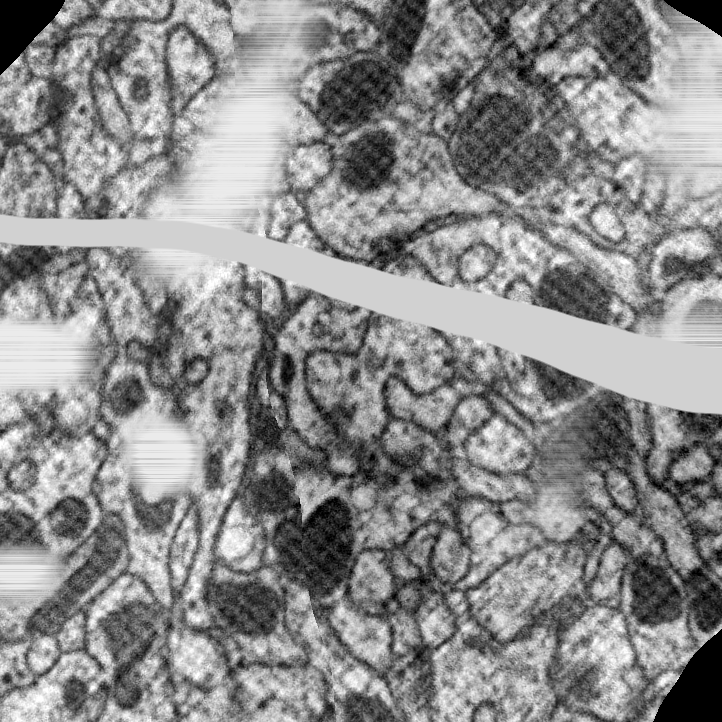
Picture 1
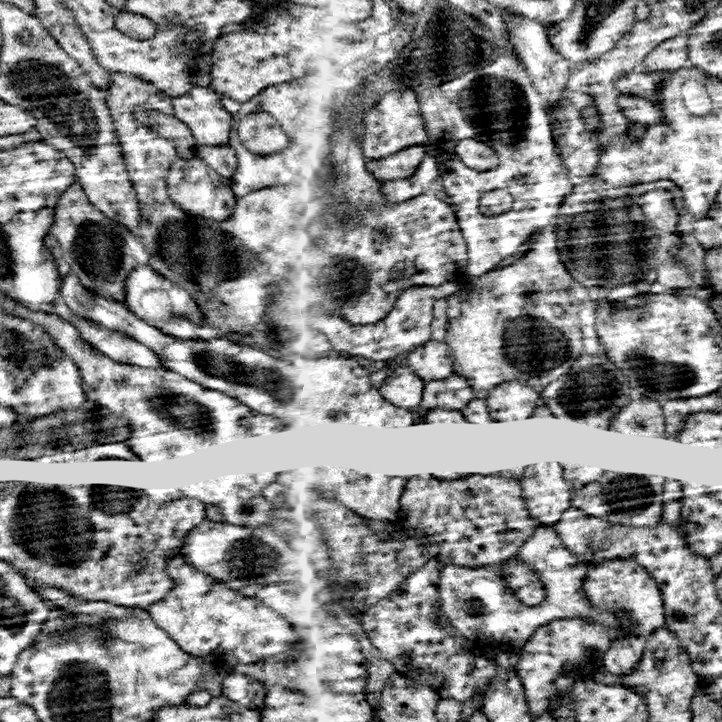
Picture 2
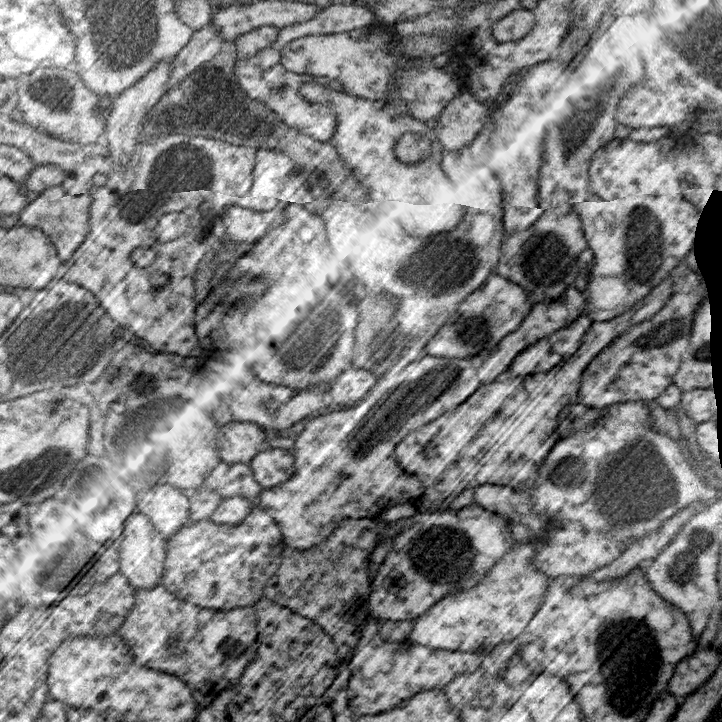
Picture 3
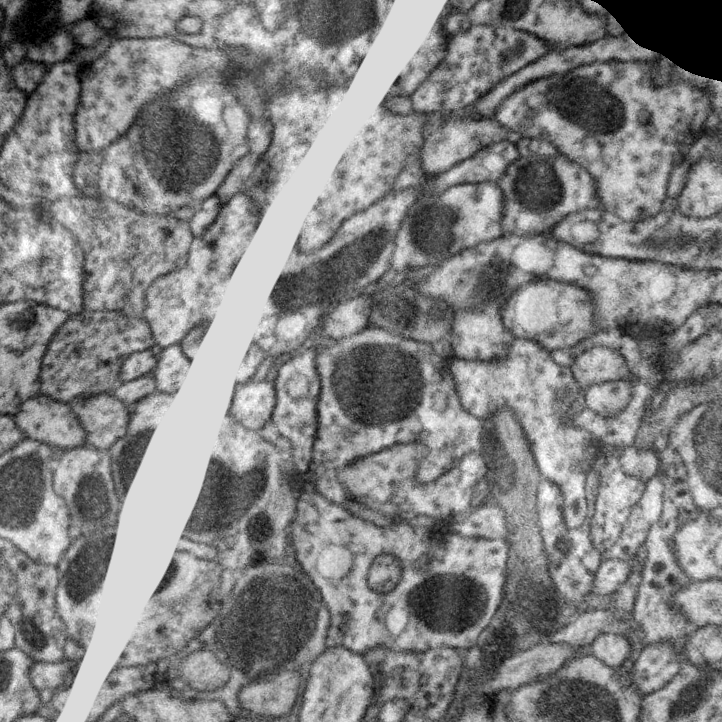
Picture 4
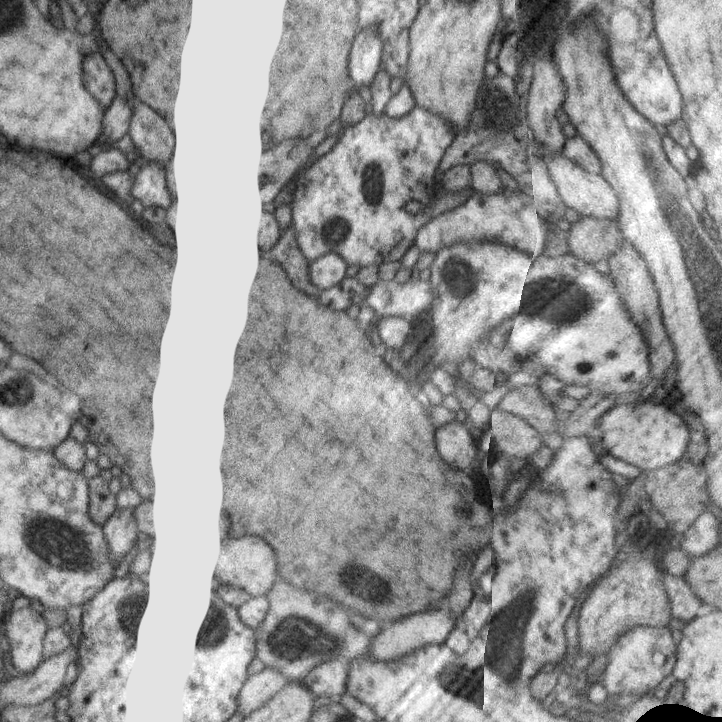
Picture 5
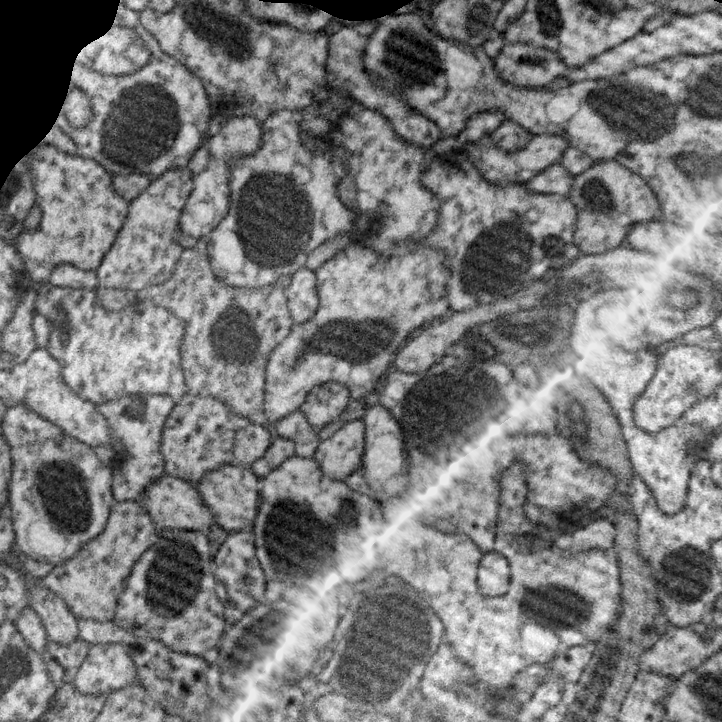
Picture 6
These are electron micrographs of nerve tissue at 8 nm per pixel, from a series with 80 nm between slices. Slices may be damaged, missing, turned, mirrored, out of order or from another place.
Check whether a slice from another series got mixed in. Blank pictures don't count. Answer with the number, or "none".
5

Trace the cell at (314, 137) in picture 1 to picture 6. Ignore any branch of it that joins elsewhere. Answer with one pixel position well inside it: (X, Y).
(172, 505)

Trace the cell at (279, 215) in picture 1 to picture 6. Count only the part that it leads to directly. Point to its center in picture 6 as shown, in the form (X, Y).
(294, 428)

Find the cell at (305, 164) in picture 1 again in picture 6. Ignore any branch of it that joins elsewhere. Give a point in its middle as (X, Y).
(231, 492)

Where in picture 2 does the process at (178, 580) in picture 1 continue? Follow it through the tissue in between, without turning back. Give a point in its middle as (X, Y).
(120, 348)

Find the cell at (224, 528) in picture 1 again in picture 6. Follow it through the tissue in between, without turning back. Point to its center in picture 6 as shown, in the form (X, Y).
(493, 250)

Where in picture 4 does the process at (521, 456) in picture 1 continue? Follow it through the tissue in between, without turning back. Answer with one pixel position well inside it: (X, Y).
(486, 519)

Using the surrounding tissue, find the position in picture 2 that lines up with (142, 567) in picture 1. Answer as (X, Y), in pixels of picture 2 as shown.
(96, 379)

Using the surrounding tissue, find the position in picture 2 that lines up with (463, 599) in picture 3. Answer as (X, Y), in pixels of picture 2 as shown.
(235, 609)

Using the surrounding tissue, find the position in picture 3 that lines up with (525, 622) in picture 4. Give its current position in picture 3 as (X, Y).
(190, 101)

